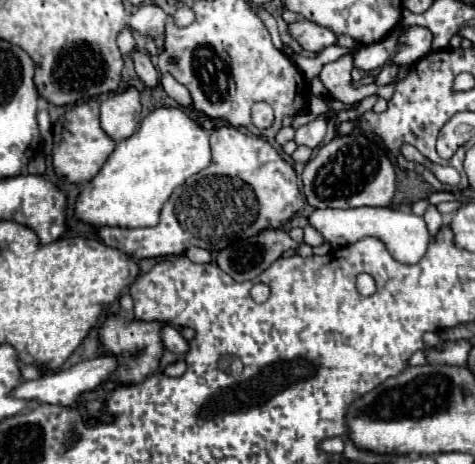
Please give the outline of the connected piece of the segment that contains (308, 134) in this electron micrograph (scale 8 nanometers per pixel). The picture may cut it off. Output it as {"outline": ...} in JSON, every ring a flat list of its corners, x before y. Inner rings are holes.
{"outline":[[317,118,305,126,301,126,297,132,295,132,295,142,297,144,305,144,309,148,317,148,321,144,321,140,325,138,325,118]]}

